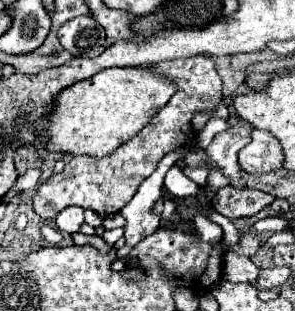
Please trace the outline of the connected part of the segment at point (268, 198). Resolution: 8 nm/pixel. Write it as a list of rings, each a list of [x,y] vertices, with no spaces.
[[[225,186],[217,192],[213,208],[223,216],[227,216],[229,220],[235,220],[257,214],[259,210],[267,208],[273,200],[275,198],[271,194],[265,194],[261,190],[251,190],[251,188],[235,190],[233,186]]]

